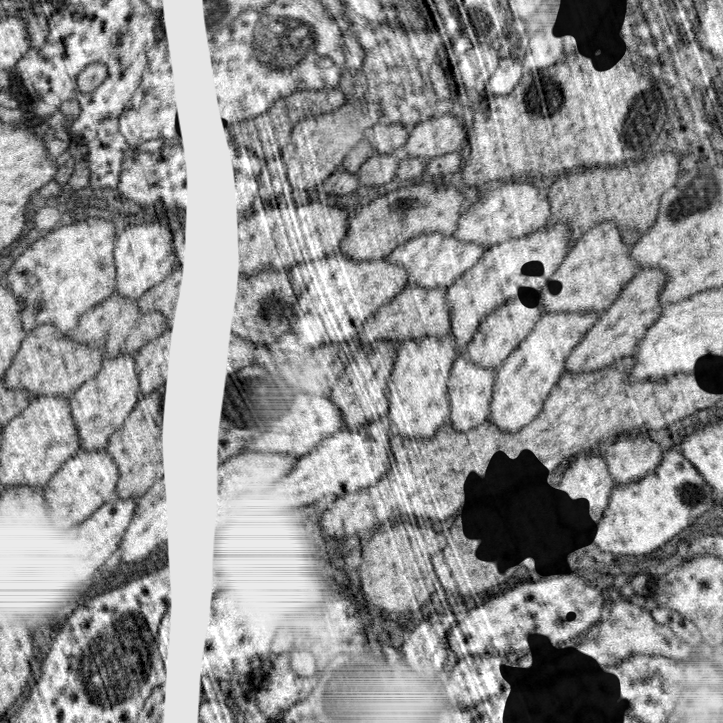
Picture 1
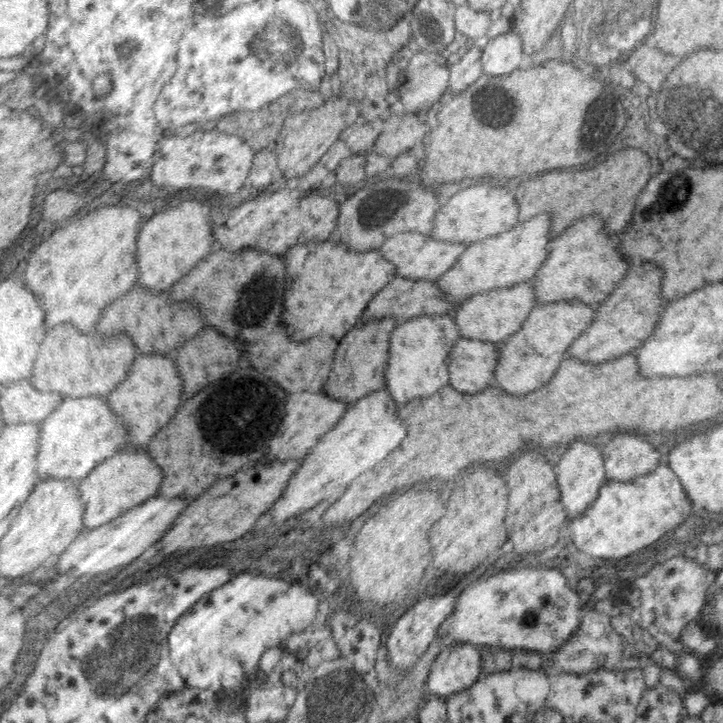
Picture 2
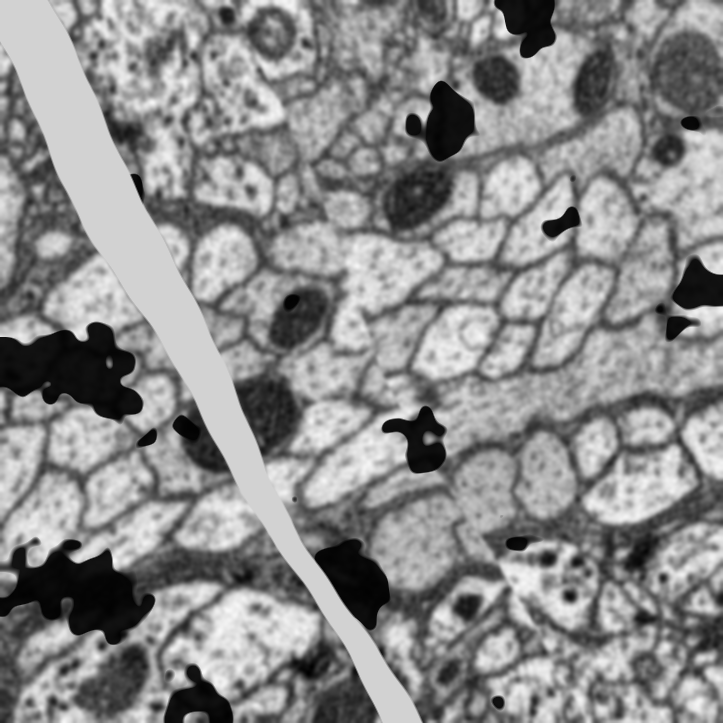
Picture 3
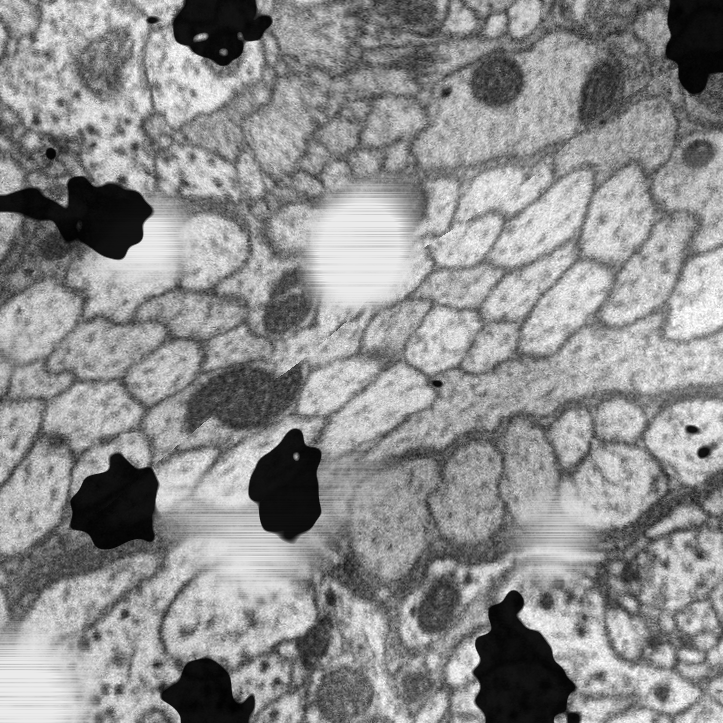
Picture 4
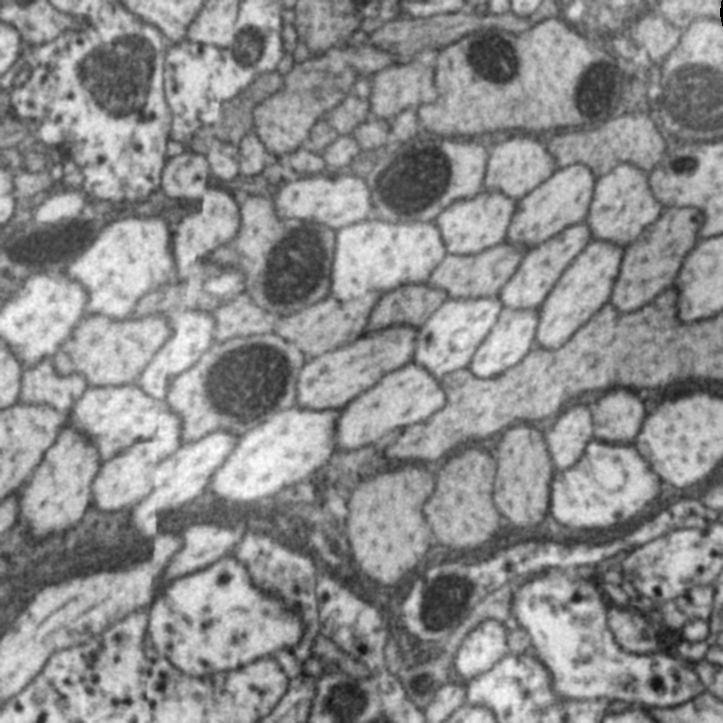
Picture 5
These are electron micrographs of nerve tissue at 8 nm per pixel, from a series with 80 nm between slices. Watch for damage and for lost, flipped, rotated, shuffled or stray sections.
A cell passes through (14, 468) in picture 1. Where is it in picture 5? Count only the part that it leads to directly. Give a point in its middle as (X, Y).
(118, 416)

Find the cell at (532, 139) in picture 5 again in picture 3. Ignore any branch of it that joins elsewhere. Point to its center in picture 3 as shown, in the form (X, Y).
(512, 187)

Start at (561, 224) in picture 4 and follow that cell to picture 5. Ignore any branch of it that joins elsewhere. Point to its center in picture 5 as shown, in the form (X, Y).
(567, 198)

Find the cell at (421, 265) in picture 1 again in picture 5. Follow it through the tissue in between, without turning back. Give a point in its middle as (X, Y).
(467, 226)

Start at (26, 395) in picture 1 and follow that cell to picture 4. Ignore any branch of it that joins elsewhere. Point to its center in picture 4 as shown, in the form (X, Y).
(33, 379)

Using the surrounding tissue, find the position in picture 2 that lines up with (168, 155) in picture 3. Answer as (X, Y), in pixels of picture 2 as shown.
(135, 140)

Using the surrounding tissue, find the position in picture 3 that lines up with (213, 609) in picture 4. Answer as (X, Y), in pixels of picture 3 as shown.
(215, 638)

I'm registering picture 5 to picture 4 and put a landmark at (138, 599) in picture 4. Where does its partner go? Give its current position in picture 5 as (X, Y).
(128, 620)

